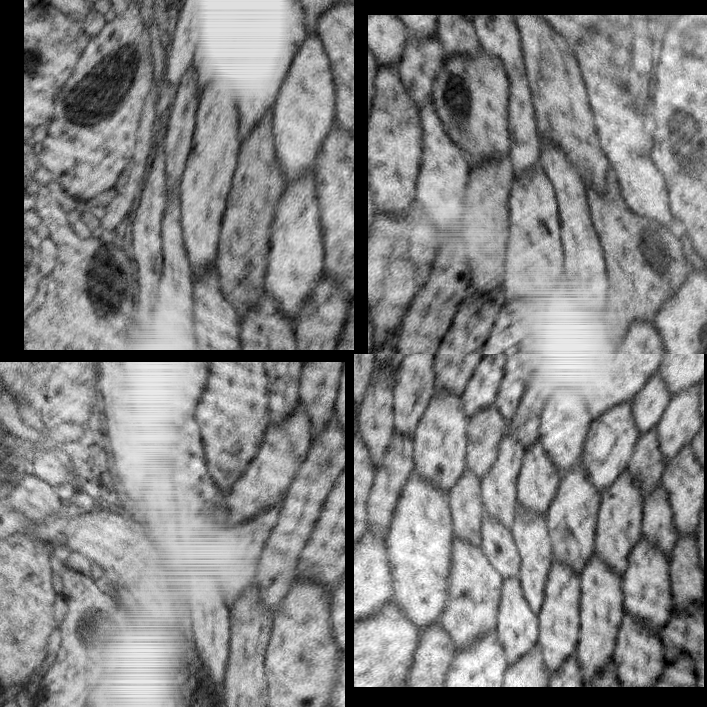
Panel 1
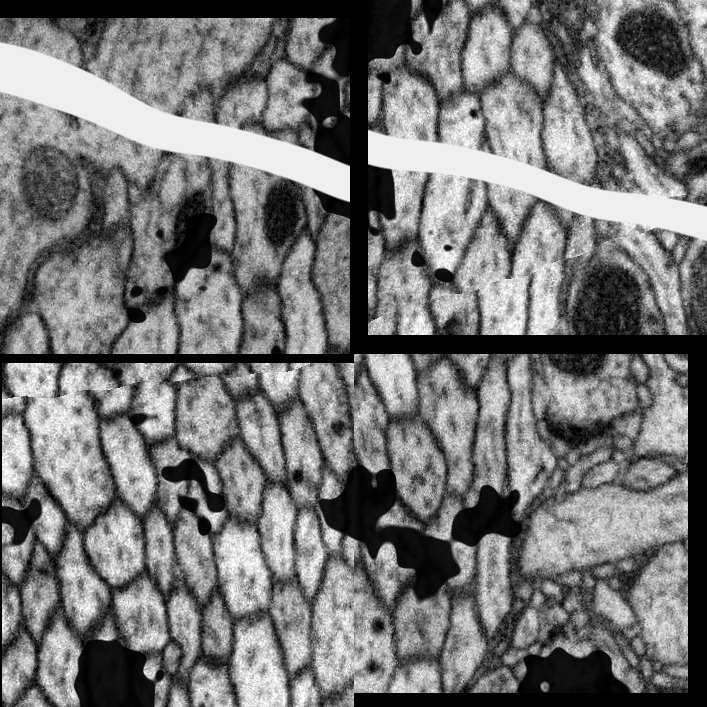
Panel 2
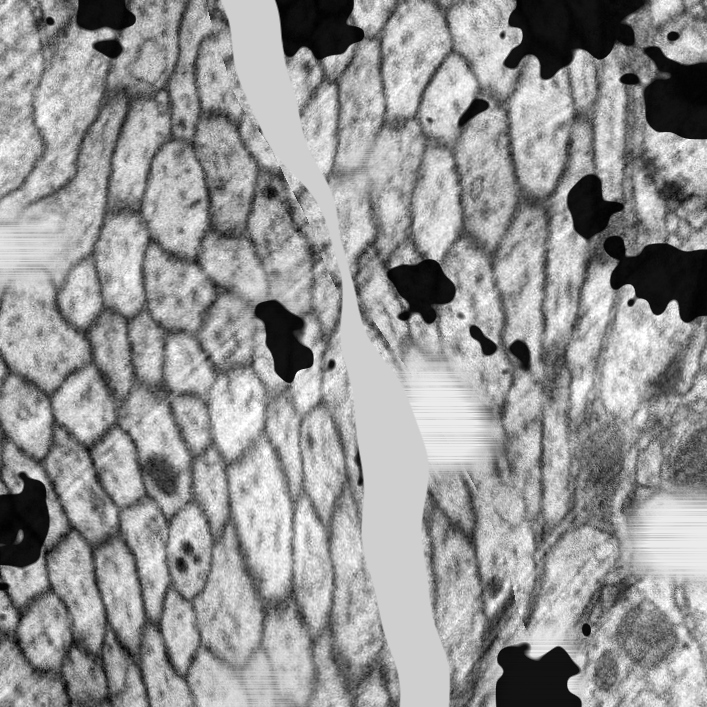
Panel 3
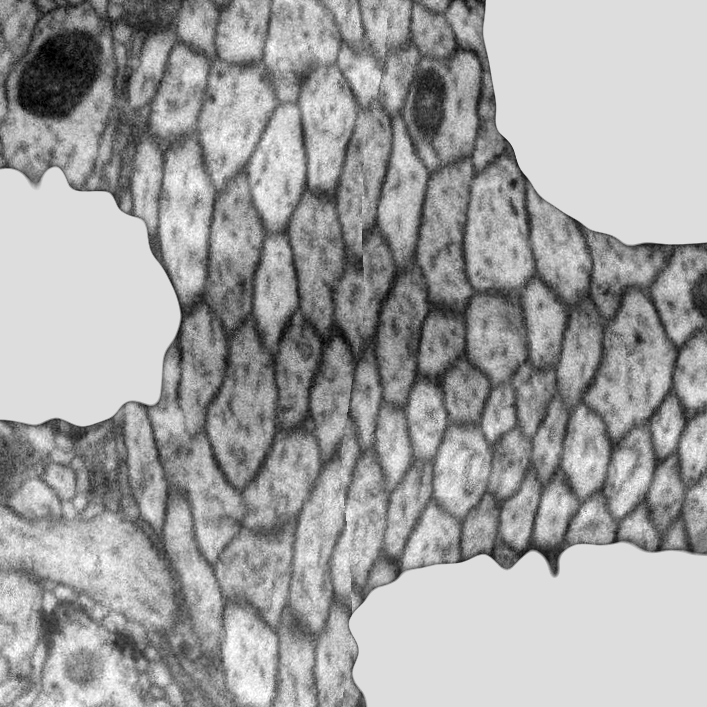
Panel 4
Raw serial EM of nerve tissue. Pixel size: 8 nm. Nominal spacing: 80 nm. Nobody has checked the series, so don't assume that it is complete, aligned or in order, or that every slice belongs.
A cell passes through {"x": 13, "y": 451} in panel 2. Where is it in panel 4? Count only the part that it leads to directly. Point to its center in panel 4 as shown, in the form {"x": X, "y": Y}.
{"x": 700, "y": 370}

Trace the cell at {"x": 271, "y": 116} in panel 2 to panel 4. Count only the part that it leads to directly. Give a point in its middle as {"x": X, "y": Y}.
{"x": 432, "y": 34}

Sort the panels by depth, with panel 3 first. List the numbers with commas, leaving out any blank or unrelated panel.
3, 1, 4, 2

